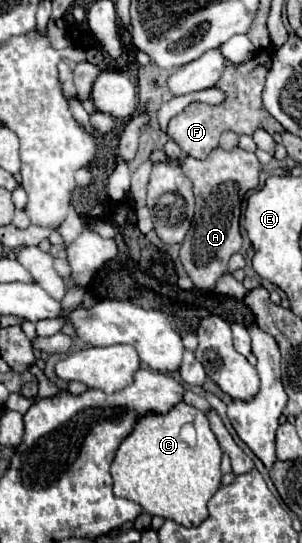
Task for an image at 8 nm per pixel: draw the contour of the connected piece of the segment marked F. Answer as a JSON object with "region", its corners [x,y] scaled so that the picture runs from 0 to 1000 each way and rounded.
{"region":[[[881,92],[848,96],[821,114],[801,118],[775,118],[762,110],[748,110],[742,133],[728,140],[728,147],[715,151],[715,162],[728,162],[748,180],[742,188],[702,195],[702,192],[675,192],[675,188],[636,188],[623,192],[589,214],[576,214],[556,228],[556,250],[603,273],[609,284],[675,295],[709,273],[722,273],[722,258],[735,243],[781,243],[781,247],[841,247],[854,236],[881,239],[887,247],[914,247],[914,243],[940,243],[940,236],[868,199],[868,155],[874,155],[874,140],[894,129],[901,118],[901,103]]]}

